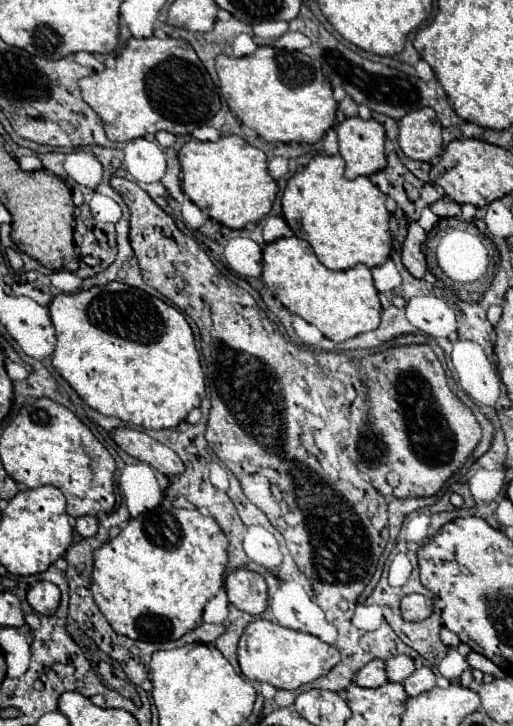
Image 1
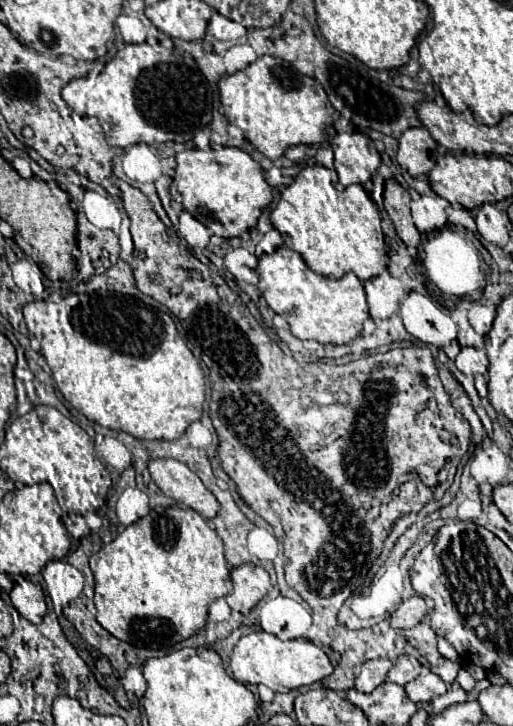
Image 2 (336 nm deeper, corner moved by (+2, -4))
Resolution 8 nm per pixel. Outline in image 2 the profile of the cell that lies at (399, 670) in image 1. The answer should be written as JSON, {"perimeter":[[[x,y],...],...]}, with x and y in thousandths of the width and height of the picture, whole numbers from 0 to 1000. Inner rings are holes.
{"perimeter":[[[780,904],[772,909],[772,915],[764,917],[764,923],[756,926],[756,937],[788,945],[819,928],[819,920],[823,920],[823,915],[807,904]]]}

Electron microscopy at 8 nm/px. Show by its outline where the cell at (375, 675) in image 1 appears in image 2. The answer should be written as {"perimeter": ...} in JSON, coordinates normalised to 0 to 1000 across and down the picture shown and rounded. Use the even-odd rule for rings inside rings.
{"perimeter":[[[729,906],[706,915],[702,928],[694,931],[694,950],[725,953],[733,945],[752,939],[752,928],[764,920],[764,912],[752,906]]]}

